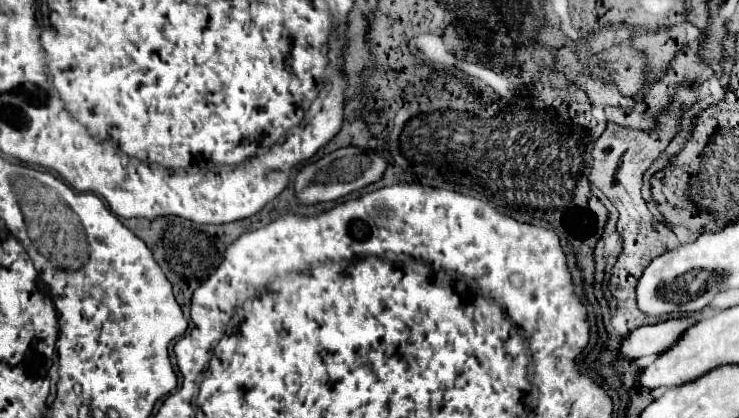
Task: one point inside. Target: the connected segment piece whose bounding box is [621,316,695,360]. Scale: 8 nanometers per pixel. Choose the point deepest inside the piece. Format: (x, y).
(650, 341)

